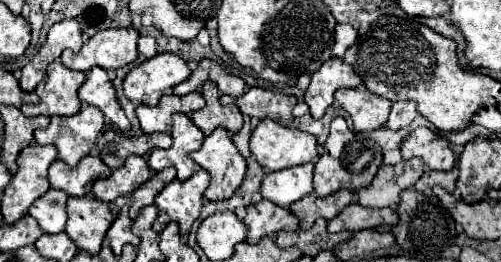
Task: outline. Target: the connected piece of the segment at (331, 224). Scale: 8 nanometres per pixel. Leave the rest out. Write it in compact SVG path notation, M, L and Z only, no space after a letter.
M358 203L348 205L340 215L328 221L328 231L360 231L360 229L376 229L380 225L396 225L398 213L394 209L368 209Z

